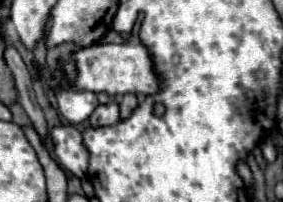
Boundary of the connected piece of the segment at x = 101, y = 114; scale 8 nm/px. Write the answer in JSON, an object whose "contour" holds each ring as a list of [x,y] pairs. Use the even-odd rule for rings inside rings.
{"contour":[[[109,101],[107,105],[99,105],[91,117],[89,123],[93,127],[101,127],[101,125],[115,125],[119,121],[119,105],[115,101]]]}

